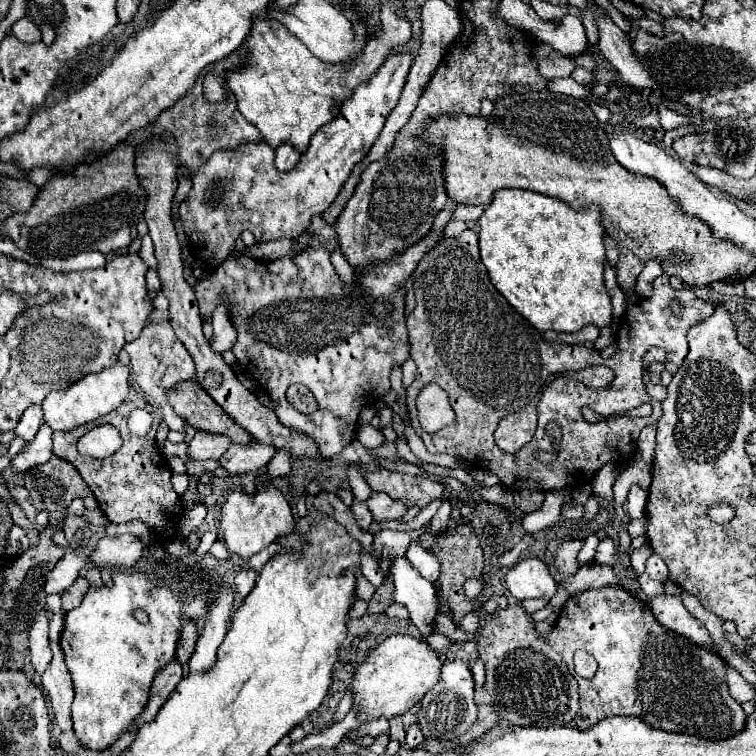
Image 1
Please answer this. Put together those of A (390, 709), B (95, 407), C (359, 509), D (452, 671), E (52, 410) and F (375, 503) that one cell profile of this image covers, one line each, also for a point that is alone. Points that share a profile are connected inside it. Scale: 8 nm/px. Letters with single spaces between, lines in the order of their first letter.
A
B E
C
D
F

